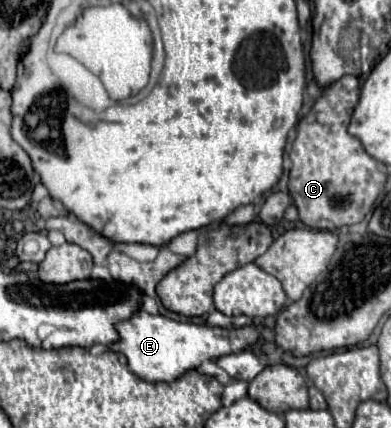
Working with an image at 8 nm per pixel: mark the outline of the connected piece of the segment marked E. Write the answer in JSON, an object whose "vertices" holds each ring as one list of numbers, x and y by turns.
{"vertices":[[143,309,135,311,129,319,123,319,115,325,119,341,109,345,109,351,127,357,129,369,143,381,175,381,189,369,195,369,207,359,217,359,229,353,237,353,247,345,259,339,259,327,243,329,223,329,211,325,195,325,187,321,173,321,165,315,151,315]]}

